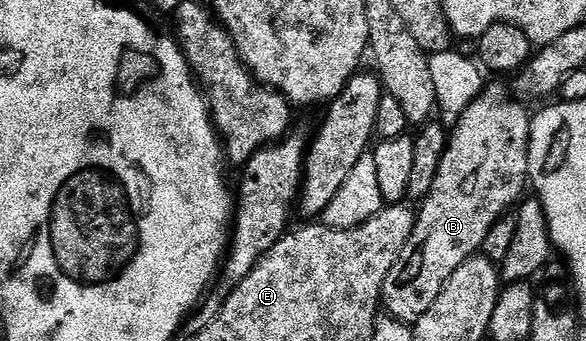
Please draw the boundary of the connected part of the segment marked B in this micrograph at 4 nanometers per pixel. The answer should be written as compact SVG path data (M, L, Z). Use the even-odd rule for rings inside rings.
M489 84L456 119L457 127L452 127L447 152L443 152L443 160L439 164L439 176L435 176L431 192L417 210L417 223L411 232L411 240L407 240L407 248L403 248L399 260L395 260L395 268L387 272L381 301L384 309L389 309L386 310L388 317L406 324L417 323L423 312L435 304L435 299L439 292L443 292L447 280L451 280L455 268L478 253L484 247L487 232L491 232L493 225L522 201L529 182L531 114L525 111L526 103L521 102L512 102L505 98L503 87Z

